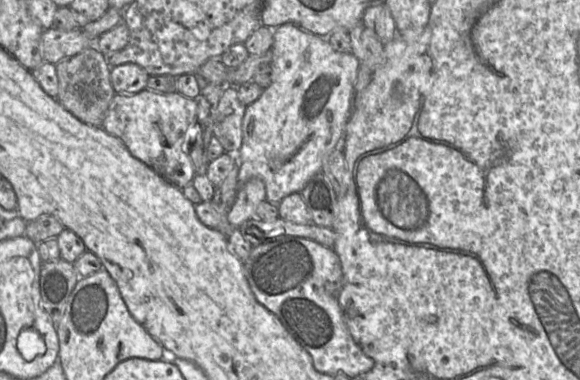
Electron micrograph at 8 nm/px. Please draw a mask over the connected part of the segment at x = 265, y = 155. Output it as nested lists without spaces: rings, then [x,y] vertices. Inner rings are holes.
[[[293,23],[272,26],[269,27],[269,29],[273,31],[273,57],[271,64],[269,64],[272,65],[273,68],[273,82],[268,88],[263,90],[261,96],[255,102],[246,106],[242,121],[243,140],[241,148],[237,153],[238,182],[240,188],[240,185],[244,184],[249,179],[260,178],[265,184],[266,201],[279,205],[280,201],[286,196],[302,191],[309,180],[321,171],[324,160],[332,150],[335,148],[344,150],[345,127],[353,109],[354,85],[361,63],[353,53],[342,53],[335,50],[326,39],[327,37],[320,37],[311,32],[307,32]]]

